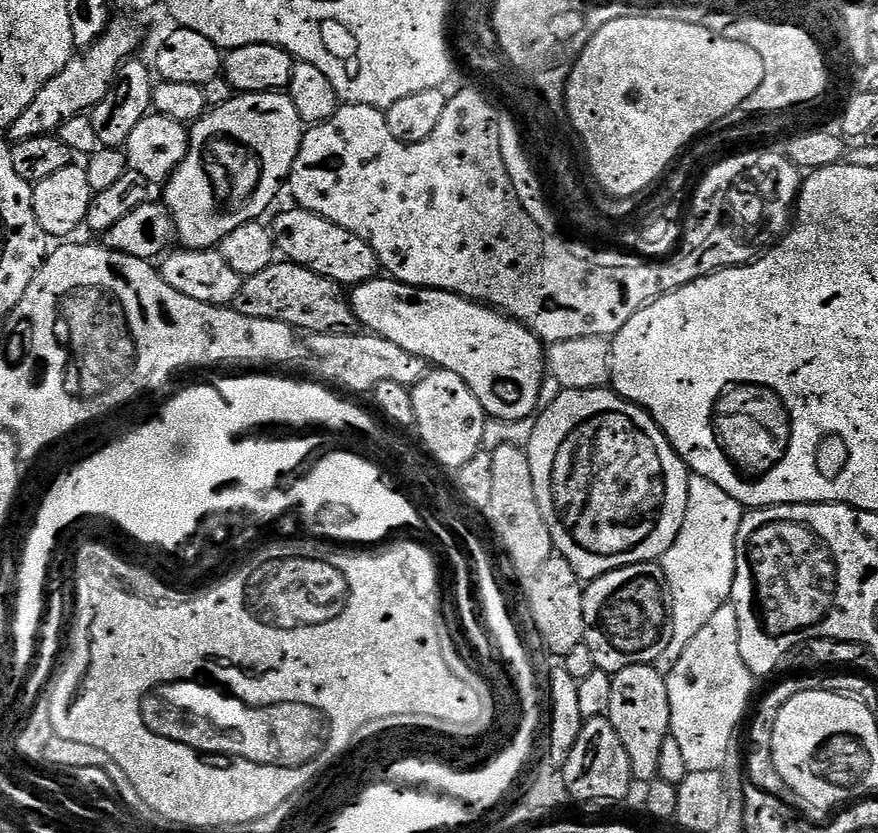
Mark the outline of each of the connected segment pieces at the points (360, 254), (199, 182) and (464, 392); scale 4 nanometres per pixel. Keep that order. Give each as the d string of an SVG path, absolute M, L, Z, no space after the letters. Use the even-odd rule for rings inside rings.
M299 206L292 208L280 213L274 220L274 226L272 225L276 247L287 261L306 267L339 286L350 288L365 284L379 275L377 255L362 238L320 215Z
M283 91L236 94L226 106L205 111L191 125L186 158L163 185L162 203L172 218L175 239L181 240L188 250L212 250L223 242L226 234L234 234L238 226L259 221L260 215L275 202L280 187L285 187L305 131L306 125L292 97Z
M436 368L425 374L425 377L410 389L414 406L414 432L420 435L421 442L428 447L429 454L433 456L431 459L441 469L462 468L481 452L484 448L486 419L482 402L474 398L470 386L466 386L466 382L458 378L458 374L445 368Z

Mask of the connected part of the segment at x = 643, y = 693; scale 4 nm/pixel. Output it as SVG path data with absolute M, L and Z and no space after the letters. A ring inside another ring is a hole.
M652 664L626 666L626 670L615 673L612 676L606 718L614 726L614 734L624 747L633 777L643 782L657 779L658 753L672 730L670 694L665 673L658 671Z

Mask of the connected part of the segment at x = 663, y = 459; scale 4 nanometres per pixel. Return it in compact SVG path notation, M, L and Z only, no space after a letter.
M597 390L595 392L561 391L557 400L547 405L549 408L538 419L535 419L534 434L526 446L530 462L530 478L534 478L534 498L538 498L538 510L542 510L542 518L546 522L546 530L550 530L552 547L575 570L581 581L591 582L599 576L625 568L631 564L651 564L659 561L674 546L678 538L678 530L682 530L682 522L686 518L686 498L688 497L688 478L690 469L672 448L666 434L645 408L631 404L619 396L615 390Z

